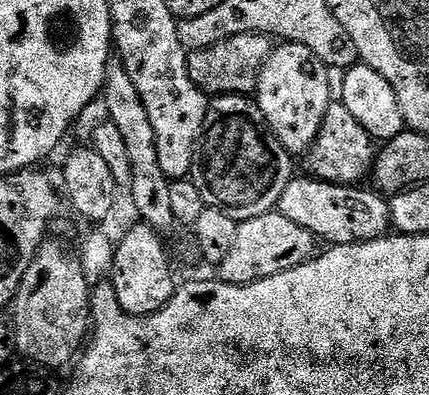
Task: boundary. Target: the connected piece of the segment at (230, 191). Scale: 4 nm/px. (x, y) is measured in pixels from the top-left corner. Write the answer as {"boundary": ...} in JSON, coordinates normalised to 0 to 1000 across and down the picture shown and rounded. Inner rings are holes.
{"boundary":[[[510,241],[483,268],[441,456],[457,468],[480,527],[524,534],[524,544],[562,562],[629,539],[648,522],[664,473],[683,453],[678,408],[681,390],[655,372],[583,243]]]}

